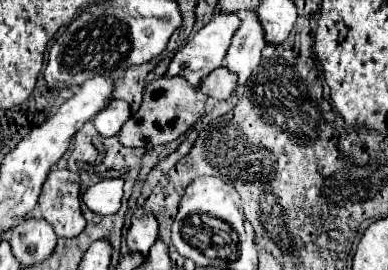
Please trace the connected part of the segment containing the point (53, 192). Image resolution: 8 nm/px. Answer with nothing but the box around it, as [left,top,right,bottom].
[39,170,85,238]

